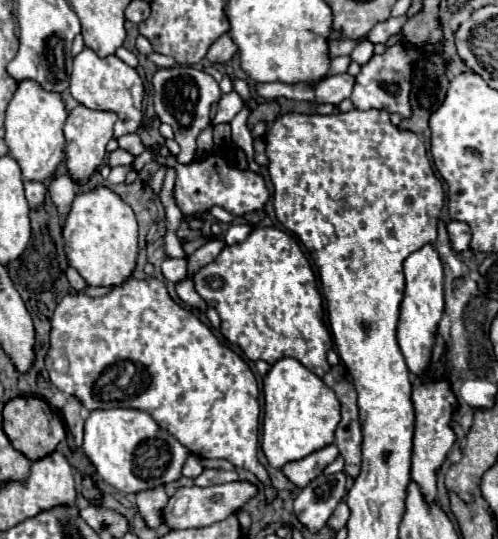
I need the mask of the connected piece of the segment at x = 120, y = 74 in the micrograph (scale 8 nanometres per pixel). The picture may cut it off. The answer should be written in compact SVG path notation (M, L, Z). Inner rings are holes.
M84 47L74 57L74 69L70 73L70 93L78 103L90 109L116 111L118 113L118 121L114 125L116 139L126 133L134 133L142 123L142 97L144 97L142 79L138 77L136 69L128 67L116 55L98 57L92 49Z

